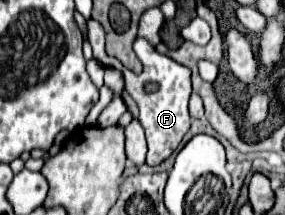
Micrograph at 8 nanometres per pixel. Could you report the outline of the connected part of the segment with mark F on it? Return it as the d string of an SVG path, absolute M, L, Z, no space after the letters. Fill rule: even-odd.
M94 19L88 21L88 39L90 39L92 51L94 51L94 59L98 59L106 67L114 67L114 69L122 71L124 81L126 81L126 91L132 95L132 99L140 107L140 123L146 131L146 141L148 141L146 163L152 165L152 167L160 165L164 159L168 159L178 149L182 137L190 129L190 115L188 115L188 97L192 93L190 69L172 61L166 55L160 55L146 39L138 37L138 39L134 39L134 51L136 51L138 59L142 61L144 71L140 75L136 75L130 69L126 69L118 59L114 59L106 53L106 49L104 49L104 45L106 45L104 27ZM144 83L158 83L158 89L156 91L146 91Z

